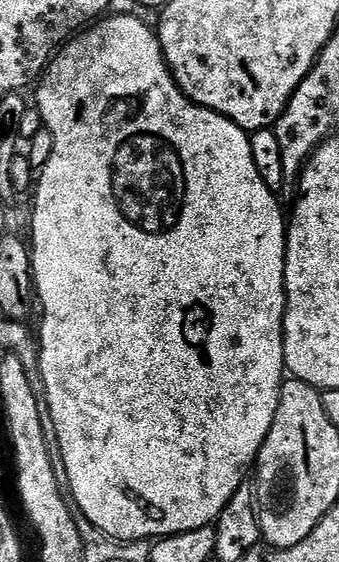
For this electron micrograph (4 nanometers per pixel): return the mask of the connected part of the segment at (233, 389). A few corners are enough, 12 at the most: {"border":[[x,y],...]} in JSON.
{"border":[[50,59],[37,368],[112,540],[210,527],[287,376],[250,133]]}

